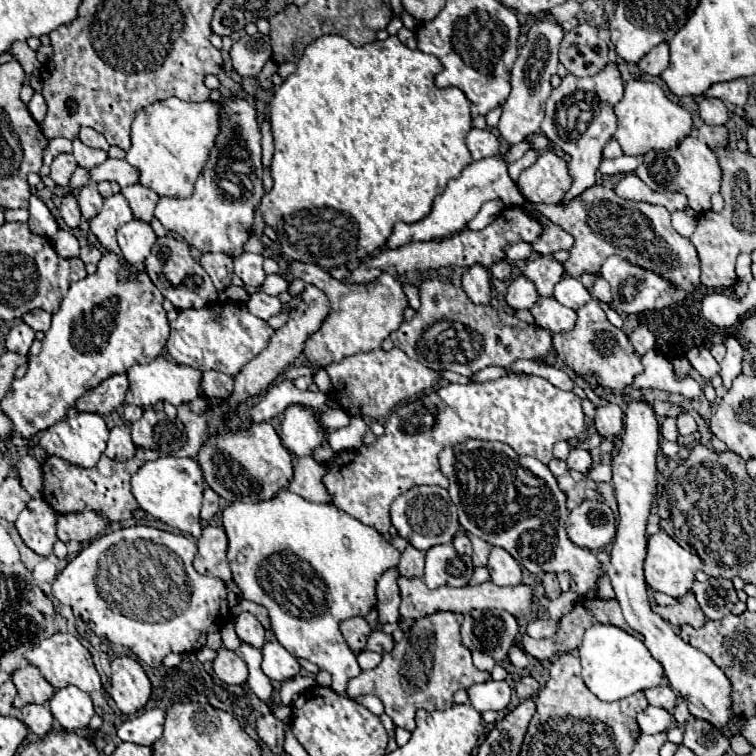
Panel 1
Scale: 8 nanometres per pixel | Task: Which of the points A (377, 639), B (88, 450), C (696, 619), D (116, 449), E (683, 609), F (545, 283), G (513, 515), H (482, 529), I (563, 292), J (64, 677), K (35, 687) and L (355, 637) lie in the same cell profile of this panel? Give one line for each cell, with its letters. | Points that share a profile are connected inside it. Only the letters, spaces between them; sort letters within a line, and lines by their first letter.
A
B
C E
D
F
G H
I
J
K
L

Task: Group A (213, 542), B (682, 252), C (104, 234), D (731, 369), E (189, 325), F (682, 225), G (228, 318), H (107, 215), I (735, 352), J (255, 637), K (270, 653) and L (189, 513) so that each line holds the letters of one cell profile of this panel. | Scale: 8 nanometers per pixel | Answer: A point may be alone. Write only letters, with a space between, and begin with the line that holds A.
A
B
C H
D I
E G
F
J
K
L

